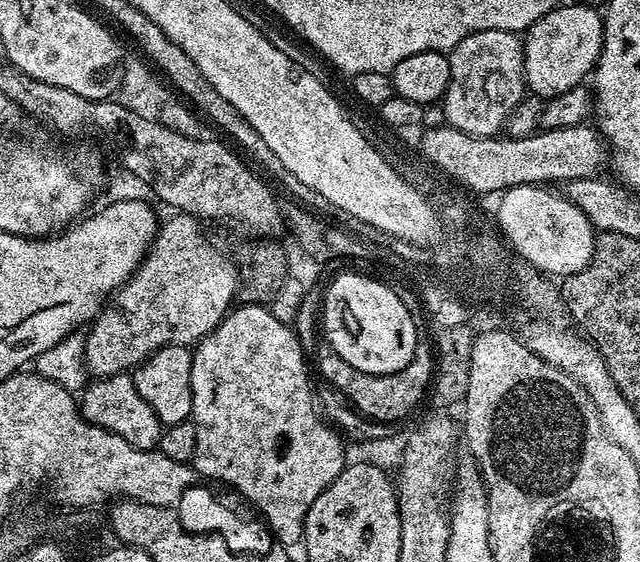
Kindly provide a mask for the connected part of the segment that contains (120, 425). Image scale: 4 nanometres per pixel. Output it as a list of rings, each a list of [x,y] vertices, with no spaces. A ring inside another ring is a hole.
[[[125,372],[109,378],[95,379],[83,391],[78,405],[81,416],[90,424],[108,430],[111,434],[122,436],[122,440],[126,440],[139,450],[157,449],[162,433],[160,421],[158,416],[154,416],[154,408],[150,408],[150,404],[146,404],[146,400],[138,396],[138,388],[134,388],[131,373]]]

